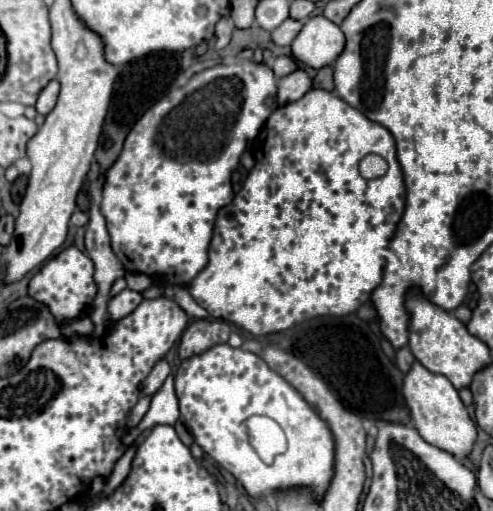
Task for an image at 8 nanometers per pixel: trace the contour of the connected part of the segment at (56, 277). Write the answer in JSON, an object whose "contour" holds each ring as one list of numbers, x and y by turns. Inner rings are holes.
{"contour":[[68,247,56,257,52,257,32,279,28,285,28,295,38,299,40,303,46,303,50,307,50,313,62,323,62,319,70,319,70,315,86,315,90,311,90,303,96,295,96,283,94,283,94,265,90,263,90,257,76,247]]}

